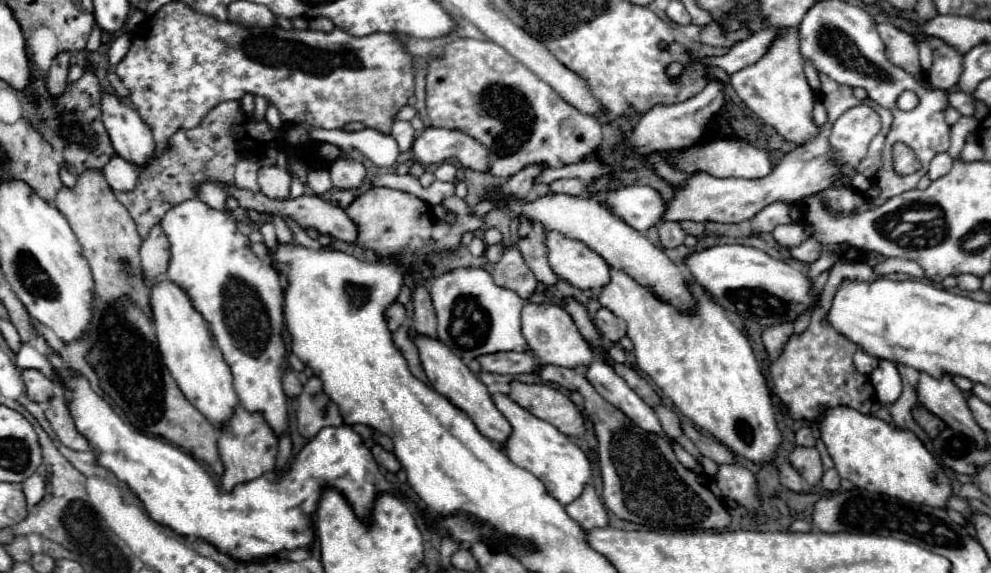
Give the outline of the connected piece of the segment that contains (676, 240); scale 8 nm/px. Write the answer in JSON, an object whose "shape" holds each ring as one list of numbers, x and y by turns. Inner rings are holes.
{"shape":[[660,222,658,234,660,234,660,242,664,248,676,248,686,238,686,232,680,228,678,222]]}

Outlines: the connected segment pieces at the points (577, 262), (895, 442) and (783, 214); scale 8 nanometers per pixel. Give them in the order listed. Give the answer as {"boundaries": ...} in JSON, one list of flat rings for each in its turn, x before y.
{"boundaries":[[[546,232,546,248,548,248,548,264,556,276,564,278,572,286,580,290,602,288,610,282,610,266,602,256,598,256,592,248,582,244,580,240,572,240,562,236,560,232]],[[838,406,824,412,820,434,840,478,850,480,858,488,930,506,944,506,952,494,944,468,910,430,896,430,880,418]],[[782,202,770,204,768,208,760,210,760,212,750,220,752,234,772,232,772,230,774,230,776,226,780,226,780,224,792,224,790,206,788,206,788,204,782,204]]]}

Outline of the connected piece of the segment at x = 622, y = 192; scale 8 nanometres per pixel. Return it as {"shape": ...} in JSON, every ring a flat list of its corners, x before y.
{"shape":[[624,186,610,190,606,202,616,216,638,232,656,226,666,212,666,202,650,186]]}

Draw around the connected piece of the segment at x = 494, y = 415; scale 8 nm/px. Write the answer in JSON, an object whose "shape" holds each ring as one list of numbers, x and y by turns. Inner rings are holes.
{"shape":[[410,330,408,332,412,342,418,346,418,352,420,352,420,360,422,360,422,366,424,366,424,372,428,376,428,380,432,382,432,388,448,398,456,408,460,408,472,422,474,426,478,428,478,432,482,436,486,436,488,440,492,442,498,442,498,444,504,444,506,442,506,436,510,436,510,424,508,420,498,412,498,408,494,408,494,402,490,398,490,392,488,388,468,370,468,366,458,358,454,356,454,352,450,352,450,348,446,348,446,344,442,344,438,338,430,338,430,336,424,336,424,334,418,334,416,330]]}

